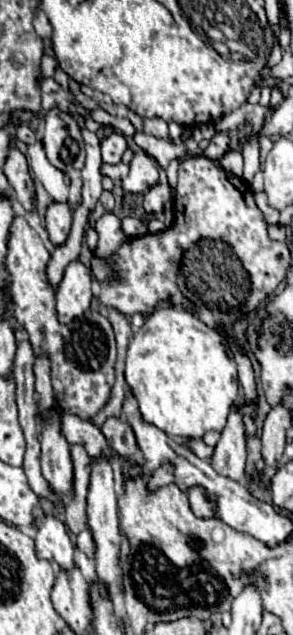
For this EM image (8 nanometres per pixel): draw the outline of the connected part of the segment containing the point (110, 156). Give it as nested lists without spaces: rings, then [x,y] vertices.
[[[112,132],[104,142],[102,142],[102,160],[104,164],[120,164],[122,154],[126,152],[126,138],[122,134]]]

